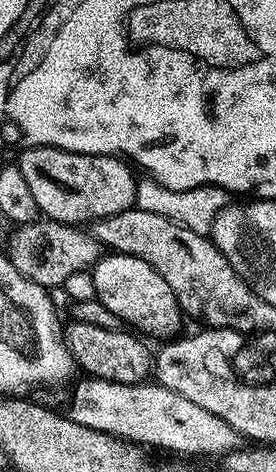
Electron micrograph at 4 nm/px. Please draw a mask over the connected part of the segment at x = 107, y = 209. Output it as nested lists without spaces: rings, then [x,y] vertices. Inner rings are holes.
[[[30,147],[19,153],[18,166],[22,177],[26,177],[30,194],[41,216],[53,223],[91,225],[111,215],[133,210],[138,179],[132,176],[133,168],[123,158],[83,155],[64,151],[61,147]]]

